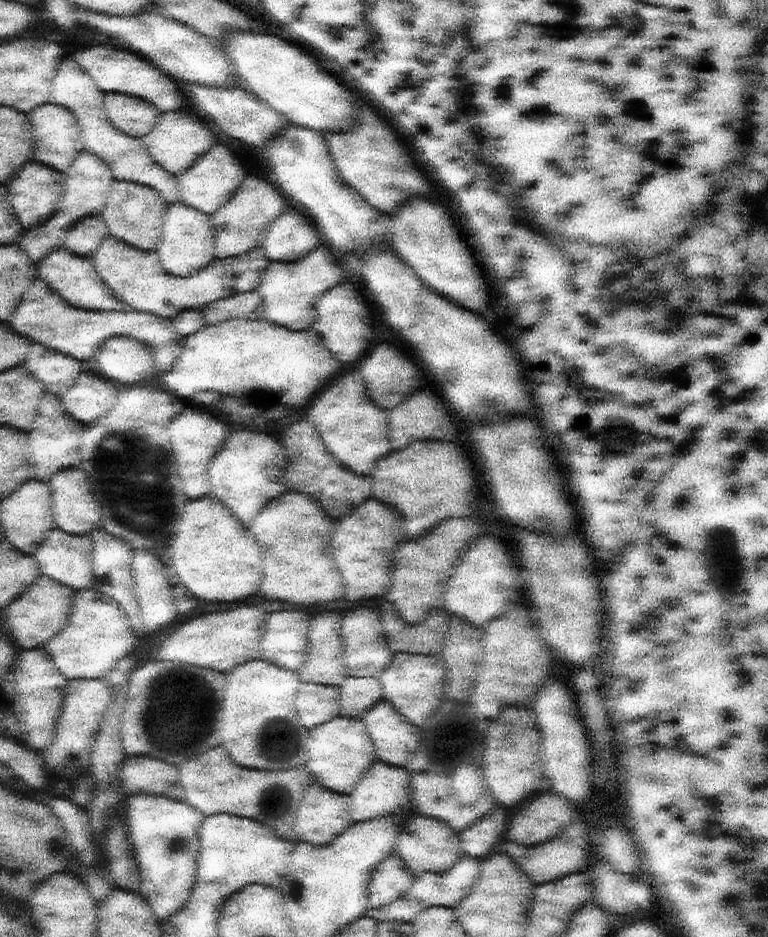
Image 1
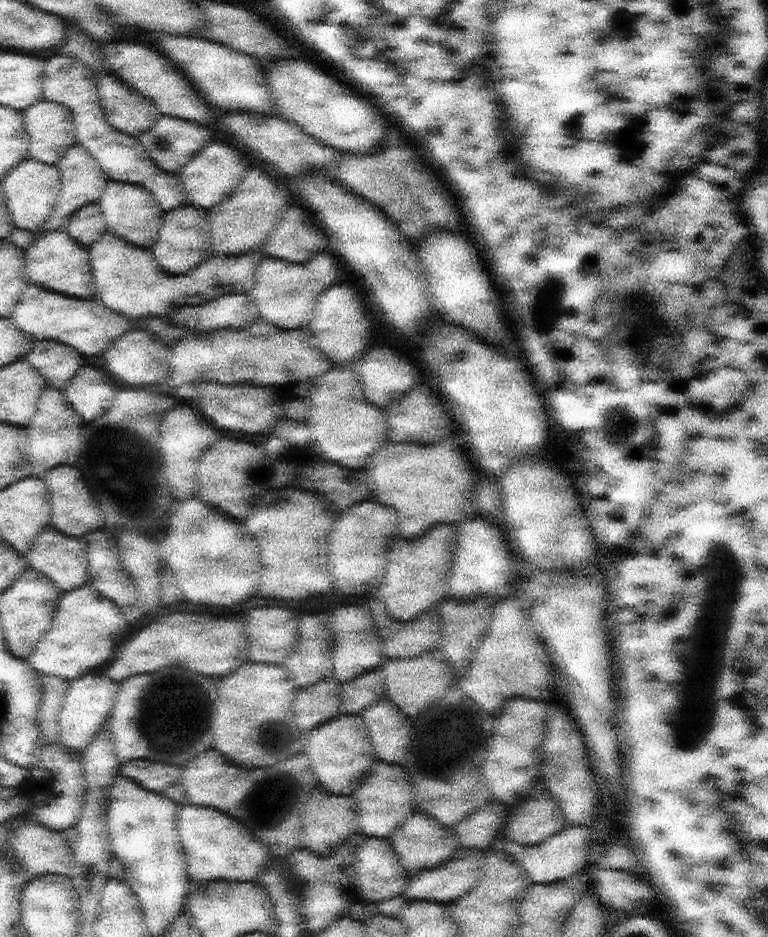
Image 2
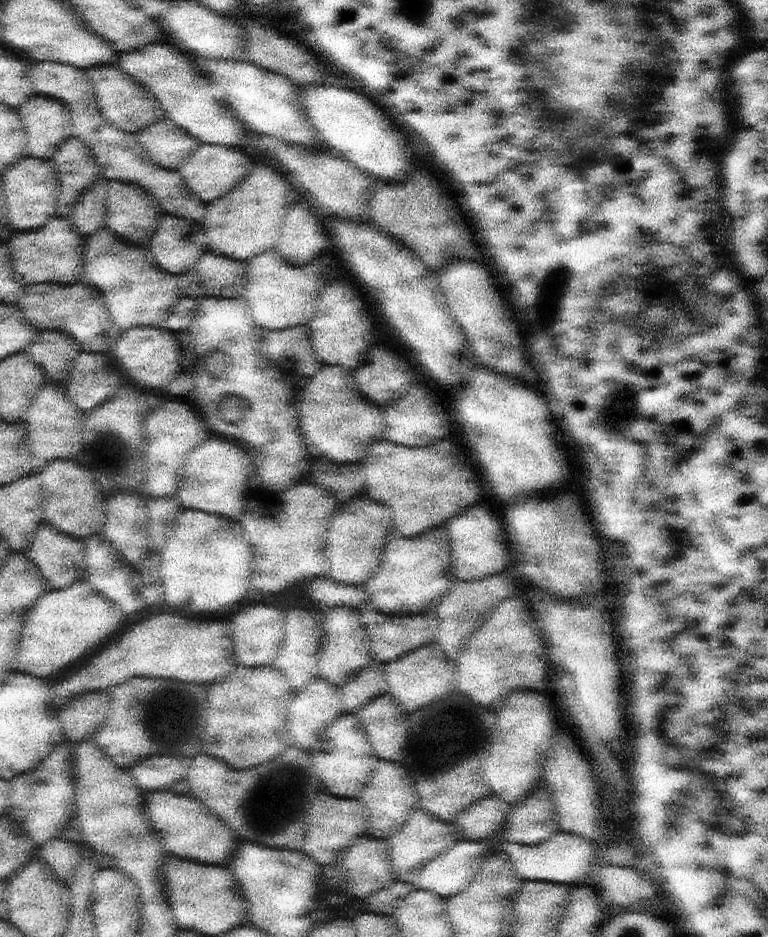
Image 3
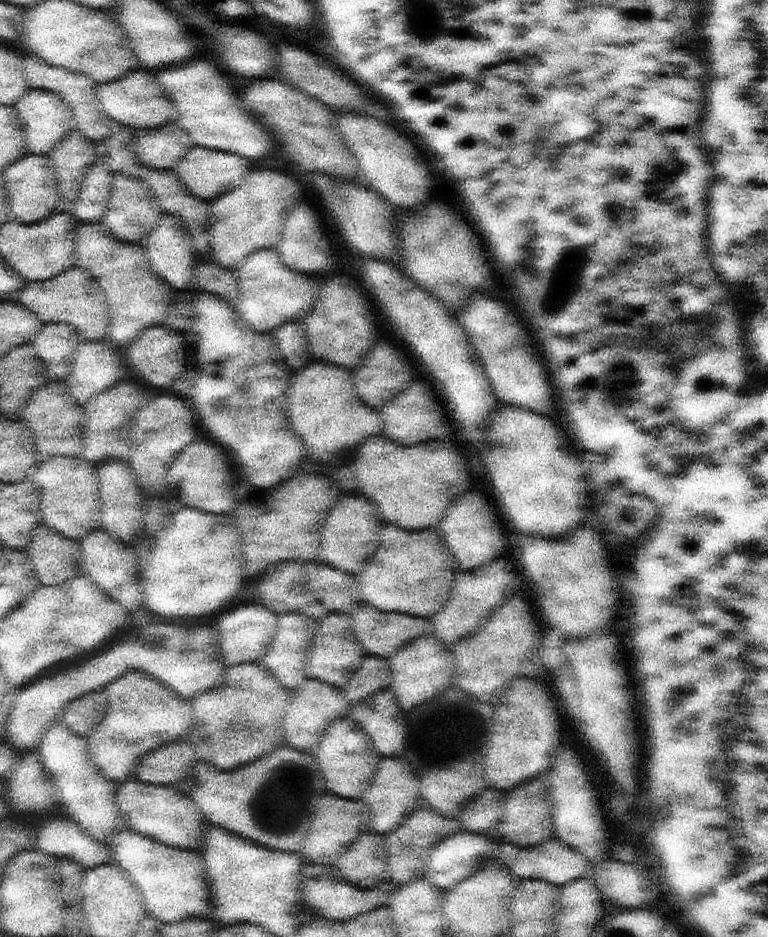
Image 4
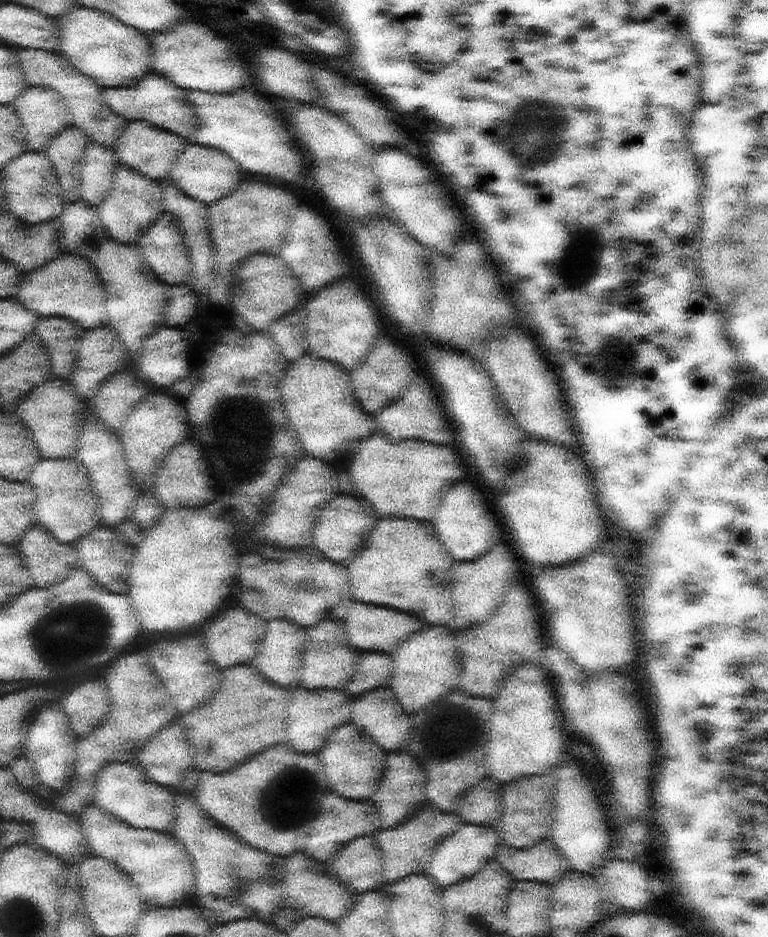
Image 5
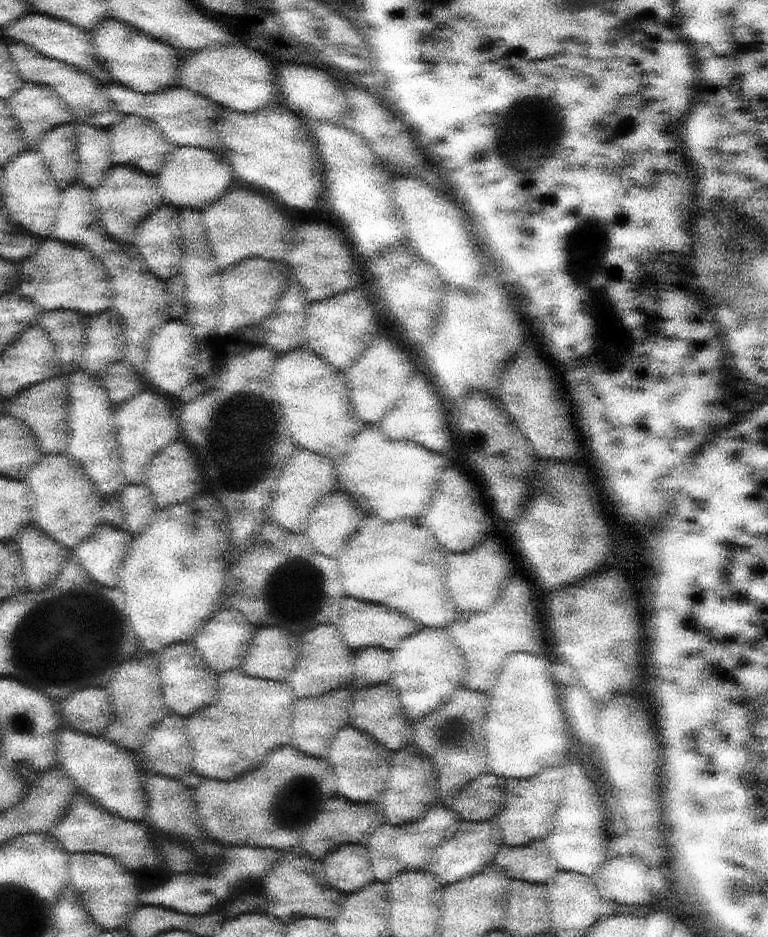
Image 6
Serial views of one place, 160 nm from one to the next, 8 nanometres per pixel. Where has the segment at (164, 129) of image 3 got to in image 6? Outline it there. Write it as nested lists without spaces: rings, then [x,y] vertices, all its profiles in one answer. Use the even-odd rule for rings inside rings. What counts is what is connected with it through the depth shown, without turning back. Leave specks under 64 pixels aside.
[[[126,115],[117,127],[108,128],[108,138],[110,165],[128,164],[146,172],[146,154],[150,154],[154,160],[150,162],[150,174],[158,174],[162,156],[174,147],[153,120],[138,115]]]

